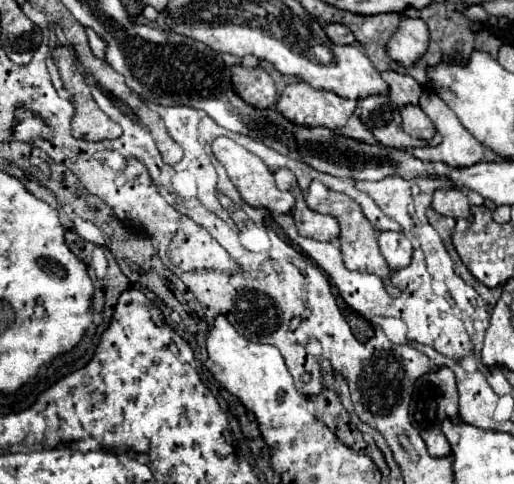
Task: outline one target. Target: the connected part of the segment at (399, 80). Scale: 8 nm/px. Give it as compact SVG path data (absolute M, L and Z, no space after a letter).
M384 71L382 77L384 77L384 81L388 81L388 85L390 85L388 97L392 97L392 101L396 101L396 105L400 105L400 107L404 107L408 103L418 105L422 87L418 85L418 81L414 77L396 73L396 71Z

